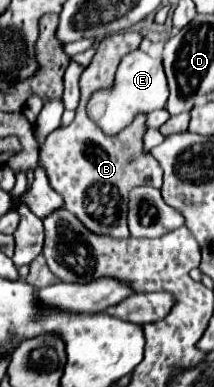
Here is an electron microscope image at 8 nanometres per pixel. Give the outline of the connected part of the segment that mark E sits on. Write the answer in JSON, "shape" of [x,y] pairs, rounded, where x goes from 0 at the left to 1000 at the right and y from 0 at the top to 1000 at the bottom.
{"shape":[[[621,132],[584,142],[547,173],[537,214],[500,230],[463,230],[425,245],[407,266],[407,297],[444,313],[491,349],[556,349],[640,297],[687,297],[724,282],[762,282],[790,251],[780,204],[762,189],[762,163],[696,147],[668,132]]]}

